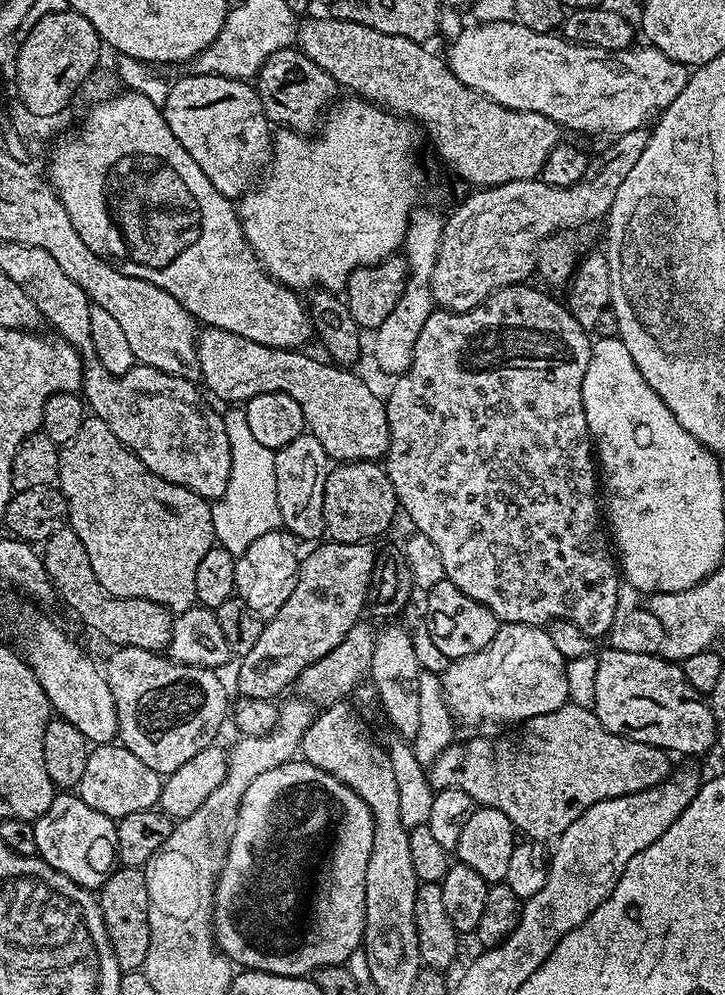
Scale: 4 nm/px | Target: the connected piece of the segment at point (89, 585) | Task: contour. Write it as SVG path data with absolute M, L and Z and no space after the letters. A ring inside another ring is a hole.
M62 526L47 537L42 550L44 569L53 589L92 630L112 643L113 647L134 647L163 653L173 636L174 614L160 603L146 598L118 599L110 596L94 577L93 567L81 539L70 526Z

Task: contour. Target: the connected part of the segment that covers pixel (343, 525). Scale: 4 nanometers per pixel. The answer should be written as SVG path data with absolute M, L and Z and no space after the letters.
M374 460L340 462L329 471L319 502L324 511L325 533L338 544L363 544L387 533L398 511L396 491L383 463Z

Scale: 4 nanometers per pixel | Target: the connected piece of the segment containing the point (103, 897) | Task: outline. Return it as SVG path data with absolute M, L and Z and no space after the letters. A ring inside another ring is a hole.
M117 867L112 877L98 890L98 899L104 910L108 937L124 972L143 969L146 950L150 950L150 922L148 921L148 891L143 868Z

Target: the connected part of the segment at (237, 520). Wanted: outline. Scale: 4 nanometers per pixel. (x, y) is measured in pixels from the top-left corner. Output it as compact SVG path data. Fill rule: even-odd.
M232 406L223 413L230 438L230 482L223 496L212 504L212 521L219 547L240 557L258 538L281 527L278 495L275 489L275 456L271 448L254 439L243 407Z

